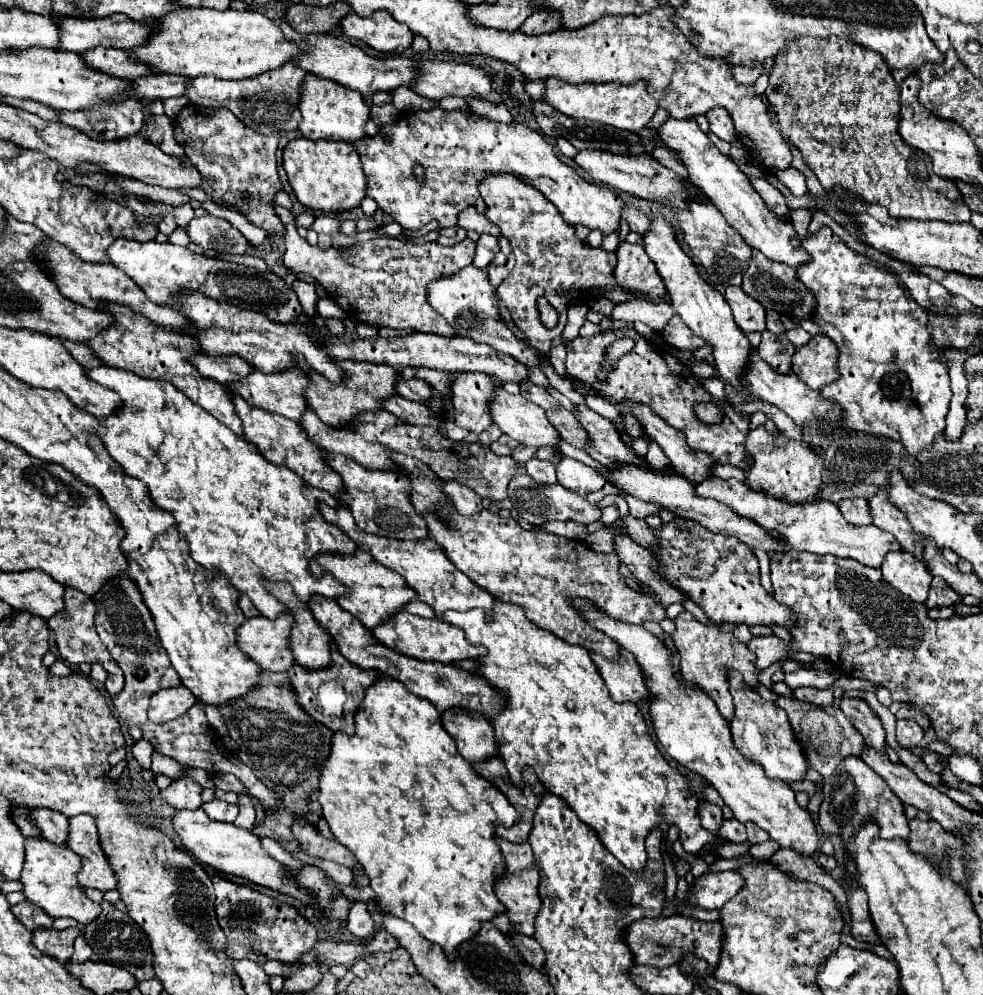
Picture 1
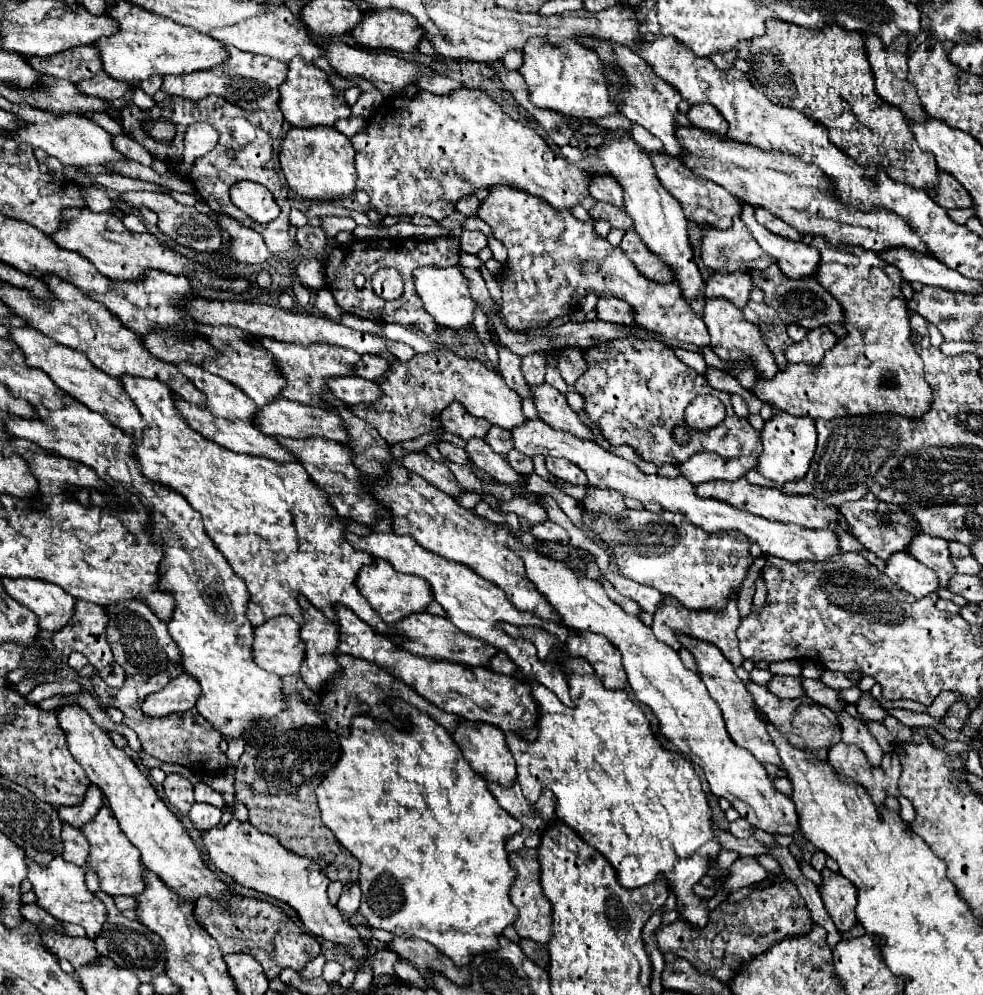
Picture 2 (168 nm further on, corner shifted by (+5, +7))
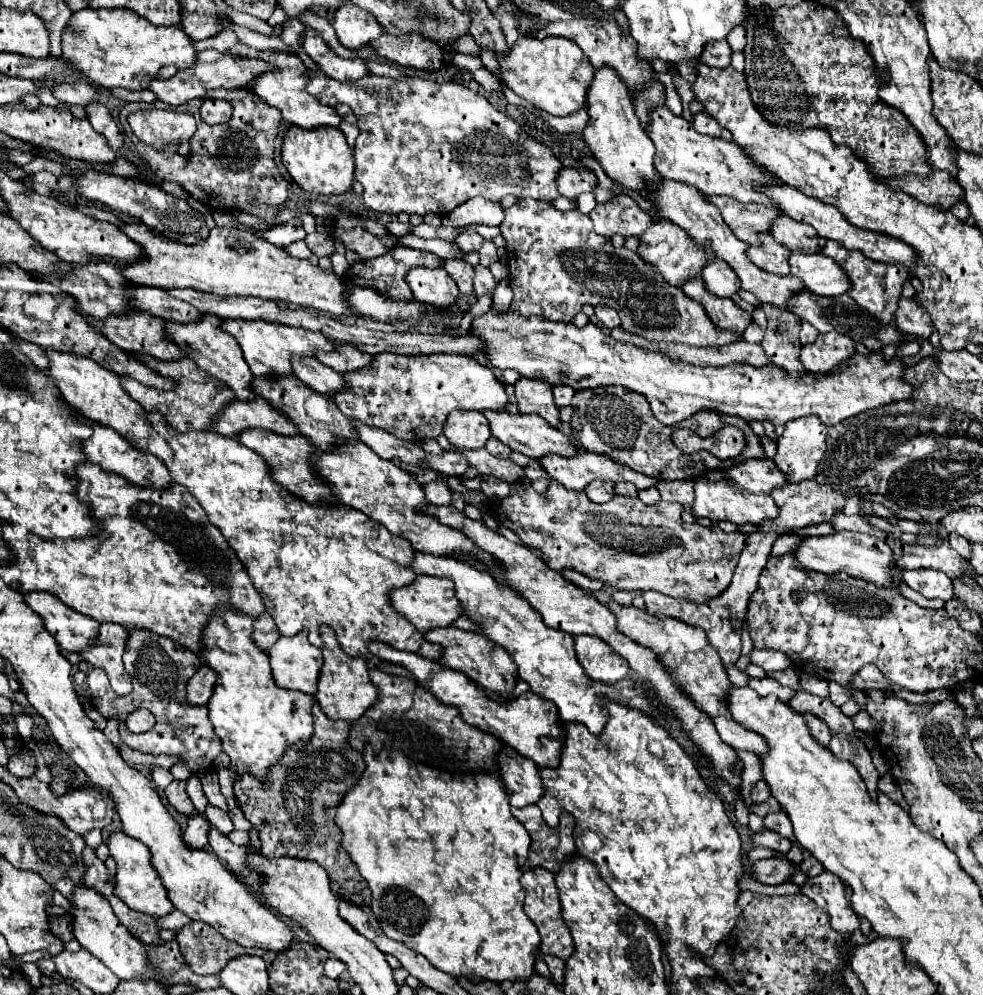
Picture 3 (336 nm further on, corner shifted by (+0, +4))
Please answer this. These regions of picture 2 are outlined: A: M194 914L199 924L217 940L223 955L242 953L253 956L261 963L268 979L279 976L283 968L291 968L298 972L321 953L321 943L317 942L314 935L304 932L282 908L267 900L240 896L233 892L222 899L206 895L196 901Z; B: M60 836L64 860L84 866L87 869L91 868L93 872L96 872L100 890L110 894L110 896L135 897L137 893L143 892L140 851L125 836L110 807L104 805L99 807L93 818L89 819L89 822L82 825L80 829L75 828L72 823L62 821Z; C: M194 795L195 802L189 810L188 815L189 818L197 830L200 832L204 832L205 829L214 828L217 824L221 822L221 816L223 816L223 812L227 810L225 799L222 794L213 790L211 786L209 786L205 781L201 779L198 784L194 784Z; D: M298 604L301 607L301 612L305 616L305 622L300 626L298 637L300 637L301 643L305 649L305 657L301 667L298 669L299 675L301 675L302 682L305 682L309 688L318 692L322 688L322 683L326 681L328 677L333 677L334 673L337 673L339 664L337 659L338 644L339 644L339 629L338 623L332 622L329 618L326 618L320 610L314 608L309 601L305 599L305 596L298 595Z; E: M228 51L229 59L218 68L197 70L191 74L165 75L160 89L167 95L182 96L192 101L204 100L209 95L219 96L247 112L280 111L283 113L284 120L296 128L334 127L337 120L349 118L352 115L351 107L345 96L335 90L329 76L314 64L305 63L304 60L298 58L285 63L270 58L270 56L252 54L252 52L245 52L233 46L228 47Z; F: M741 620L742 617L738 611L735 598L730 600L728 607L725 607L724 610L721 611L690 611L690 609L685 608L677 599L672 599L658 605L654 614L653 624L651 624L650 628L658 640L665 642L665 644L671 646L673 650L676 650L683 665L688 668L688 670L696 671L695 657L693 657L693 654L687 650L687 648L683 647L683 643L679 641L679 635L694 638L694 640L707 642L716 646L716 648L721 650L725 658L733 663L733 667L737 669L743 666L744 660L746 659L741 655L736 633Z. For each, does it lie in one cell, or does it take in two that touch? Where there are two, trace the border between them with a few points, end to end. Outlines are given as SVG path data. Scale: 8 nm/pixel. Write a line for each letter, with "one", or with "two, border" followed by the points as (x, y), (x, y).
A: one
B: two, border (80, 829), (89, 846), (84, 865)
C: two, border (195, 801), (204, 801), (221, 807), (224, 810)
D: one
E: two, border (288, 63), (285, 78), (278, 87), (280, 110)
F: one

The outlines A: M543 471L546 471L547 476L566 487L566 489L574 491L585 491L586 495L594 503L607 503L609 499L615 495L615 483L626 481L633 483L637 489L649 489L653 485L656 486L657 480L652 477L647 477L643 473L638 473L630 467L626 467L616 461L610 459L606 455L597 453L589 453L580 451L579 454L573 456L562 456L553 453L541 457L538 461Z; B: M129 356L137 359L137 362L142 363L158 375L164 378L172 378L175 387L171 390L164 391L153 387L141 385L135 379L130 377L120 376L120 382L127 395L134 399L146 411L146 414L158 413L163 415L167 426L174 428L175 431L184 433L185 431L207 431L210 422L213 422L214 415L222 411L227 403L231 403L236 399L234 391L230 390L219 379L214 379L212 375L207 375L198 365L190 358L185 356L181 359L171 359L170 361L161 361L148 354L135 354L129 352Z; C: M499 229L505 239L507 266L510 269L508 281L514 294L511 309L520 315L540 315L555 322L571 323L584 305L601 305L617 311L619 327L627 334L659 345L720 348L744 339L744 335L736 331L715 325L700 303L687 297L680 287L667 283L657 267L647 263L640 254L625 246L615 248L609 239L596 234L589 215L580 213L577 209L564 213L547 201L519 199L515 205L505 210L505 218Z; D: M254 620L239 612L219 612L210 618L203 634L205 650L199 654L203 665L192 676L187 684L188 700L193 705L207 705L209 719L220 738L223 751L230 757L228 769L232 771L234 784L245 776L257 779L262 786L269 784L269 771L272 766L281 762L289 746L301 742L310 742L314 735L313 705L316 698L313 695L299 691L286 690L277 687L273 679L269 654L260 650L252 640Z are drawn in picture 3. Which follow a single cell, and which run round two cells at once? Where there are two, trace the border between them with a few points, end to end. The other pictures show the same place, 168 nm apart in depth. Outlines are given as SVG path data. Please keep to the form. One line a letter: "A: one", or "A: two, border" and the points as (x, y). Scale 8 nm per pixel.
A: two, border (614, 484), (609, 479), (595, 478), (583, 490)
B: one
C: one
D: two, border (203, 664), (208, 664), (217, 675), (207, 704)

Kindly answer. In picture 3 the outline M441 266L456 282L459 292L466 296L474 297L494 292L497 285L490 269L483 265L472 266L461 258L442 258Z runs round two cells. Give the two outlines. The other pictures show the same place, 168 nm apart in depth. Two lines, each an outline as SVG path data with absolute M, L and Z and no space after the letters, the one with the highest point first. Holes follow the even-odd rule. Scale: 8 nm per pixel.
M442 258L441 266L456 282L459 292L466 296L474 297L474 266L461 258Z
M477 264L474 266L474 296L484 295L488 292L494 292L494 288L497 282L494 280L490 269L484 267L483 265Z

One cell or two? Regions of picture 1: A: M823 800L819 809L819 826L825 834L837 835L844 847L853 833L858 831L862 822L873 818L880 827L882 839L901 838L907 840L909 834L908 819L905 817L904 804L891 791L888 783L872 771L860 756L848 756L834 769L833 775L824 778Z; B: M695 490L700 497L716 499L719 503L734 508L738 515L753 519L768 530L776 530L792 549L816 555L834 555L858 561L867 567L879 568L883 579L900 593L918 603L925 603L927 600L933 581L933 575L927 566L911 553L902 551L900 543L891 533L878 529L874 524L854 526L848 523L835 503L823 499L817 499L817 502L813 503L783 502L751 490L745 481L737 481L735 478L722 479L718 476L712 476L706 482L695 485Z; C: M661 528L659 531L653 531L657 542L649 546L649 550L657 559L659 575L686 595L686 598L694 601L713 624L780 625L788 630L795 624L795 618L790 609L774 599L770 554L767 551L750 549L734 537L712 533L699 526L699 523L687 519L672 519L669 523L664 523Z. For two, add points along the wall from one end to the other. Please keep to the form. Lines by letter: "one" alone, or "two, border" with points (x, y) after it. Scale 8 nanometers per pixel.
A: one
B: two, border (900, 550), (891, 551), (878, 567)
C: two, border (753, 549), (752, 551), (757, 560), (759, 583), (772, 596)

